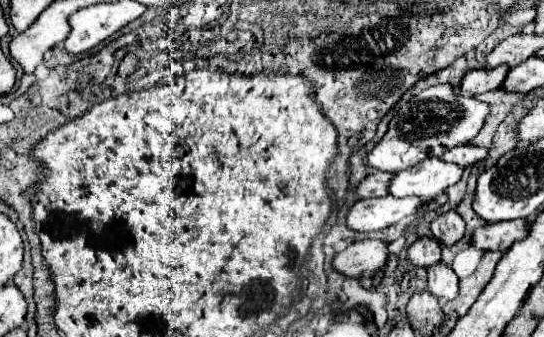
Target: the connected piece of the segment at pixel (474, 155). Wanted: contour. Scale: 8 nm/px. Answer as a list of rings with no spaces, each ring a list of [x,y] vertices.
[[[460,145],[460,147],[454,147],[442,155],[444,161],[450,161],[450,163],[456,163],[462,167],[480,163],[486,157],[488,157],[488,149],[486,147],[474,147],[474,145]]]

